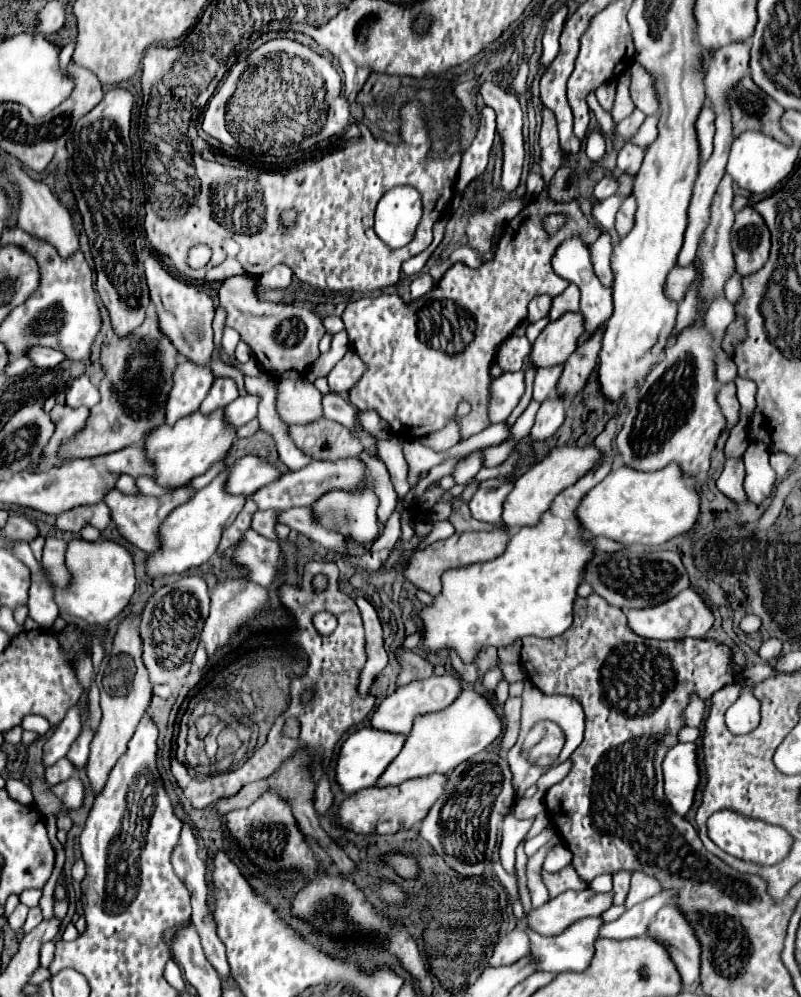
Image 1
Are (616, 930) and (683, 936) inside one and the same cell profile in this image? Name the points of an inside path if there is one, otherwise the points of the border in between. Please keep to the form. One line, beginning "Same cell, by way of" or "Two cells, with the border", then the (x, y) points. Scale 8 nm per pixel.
Two cells, with the border (646, 936), (648, 924), (654, 920), (656, 912), (659, 912), (660, 908), (671, 903)

